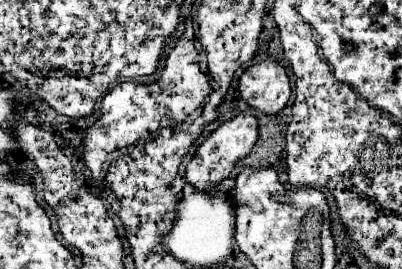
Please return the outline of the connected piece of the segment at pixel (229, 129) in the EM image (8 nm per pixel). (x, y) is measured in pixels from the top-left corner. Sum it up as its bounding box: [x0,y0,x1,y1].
[186,113,258,193]

